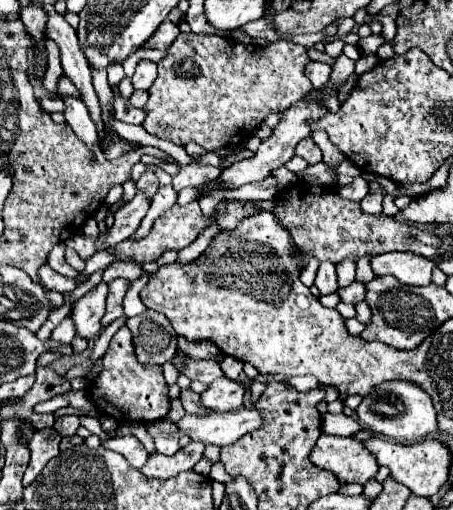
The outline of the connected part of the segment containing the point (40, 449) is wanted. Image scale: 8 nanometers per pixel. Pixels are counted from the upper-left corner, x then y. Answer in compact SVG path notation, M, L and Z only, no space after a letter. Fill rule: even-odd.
M42 428L42 430L34 432L34 436L28 444L32 450L32 458L30 458L28 470L24 474L24 486L32 484L32 480L46 466L46 462L52 460L60 452L60 448L58 448L60 440L62 440L62 436L54 428Z

